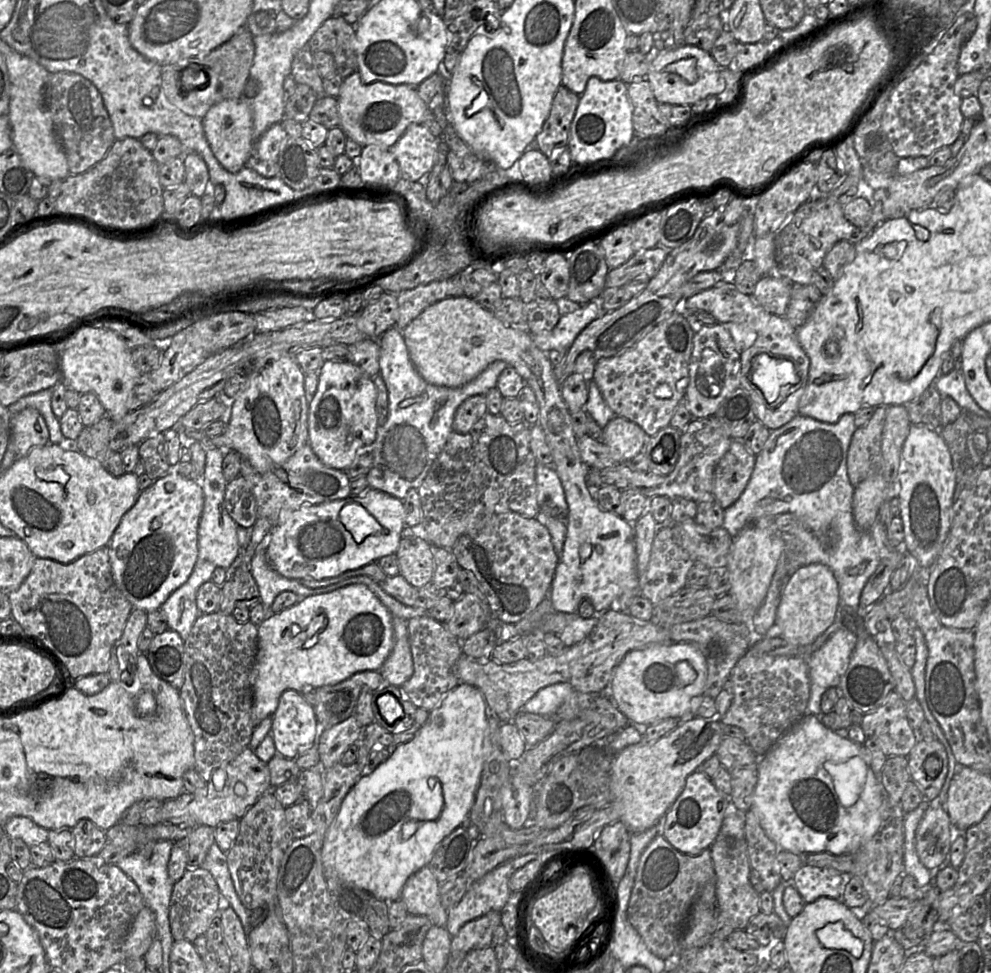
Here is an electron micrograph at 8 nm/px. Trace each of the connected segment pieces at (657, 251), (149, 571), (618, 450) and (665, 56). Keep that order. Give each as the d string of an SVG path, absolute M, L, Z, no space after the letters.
M660 245L635 252L625 263L610 269L605 288L620 288L637 277L653 278L665 261L668 251Z
M171 467L166 475L140 491L134 506L123 516L108 545L109 559L115 584L134 609L145 612L159 610L168 597L188 580L198 557L198 526L203 506L201 485Z
M614 417L603 428L602 443L608 446L617 463L627 463L643 451L649 436L636 423Z
M656 36L656 50L651 56L646 77L658 103L691 106L724 90L725 81L721 76L721 68L724 67L720 67L709 52L686 43L680 47L663 47L662 42L657 41Z

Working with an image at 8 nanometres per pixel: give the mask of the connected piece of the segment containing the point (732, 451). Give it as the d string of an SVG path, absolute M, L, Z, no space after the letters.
M734 440L718 462L713 475L713 494L723 509L734 504L745 490L755 466L756 455L751 453L742 440Z

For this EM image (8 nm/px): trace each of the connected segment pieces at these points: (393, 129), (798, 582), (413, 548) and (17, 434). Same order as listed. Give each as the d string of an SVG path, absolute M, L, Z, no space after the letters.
M359 71L343 79L337 97L340 127L347 138L361 146L378 145L382 149L391 149L412 123L423 123L429 109L418 95L417 86L407 84L393 85L385 82L364 84Z
M813 563L799 567L787 580L776 612L778 634L792 644L810 645L835 621L839 586L831 569Z
M402 537L396 552L399 574L413 587L432 582L435 564L432 545L421 537Z
M26 408L11 417L11 435L17 459L26 456L33 447L41 447L49 442L46 422L34 408Z

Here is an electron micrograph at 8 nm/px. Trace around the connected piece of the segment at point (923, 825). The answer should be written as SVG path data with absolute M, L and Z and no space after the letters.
M931 803L915 832L916 852L920 862L927 869L935 872L948 864L955 833L944 805Z

